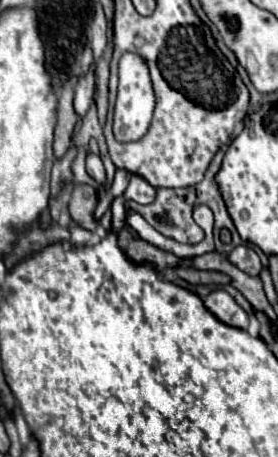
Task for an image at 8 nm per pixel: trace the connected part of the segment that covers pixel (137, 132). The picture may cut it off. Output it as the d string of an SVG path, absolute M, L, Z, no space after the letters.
M135 52L123 54L119 68L119 96L115 104L115 138L119 142L135 142L143 138L145 132L149 130L153 108L155 108L155 92L145 60Z

